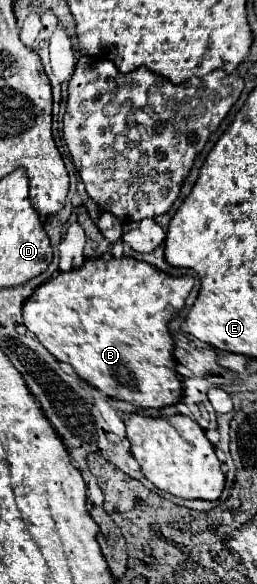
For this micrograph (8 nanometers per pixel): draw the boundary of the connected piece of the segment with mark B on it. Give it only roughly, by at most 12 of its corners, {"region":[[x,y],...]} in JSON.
{"region":[[94,257],[24,323],[94,389],[178,403],[168,323],[192,277]]}

